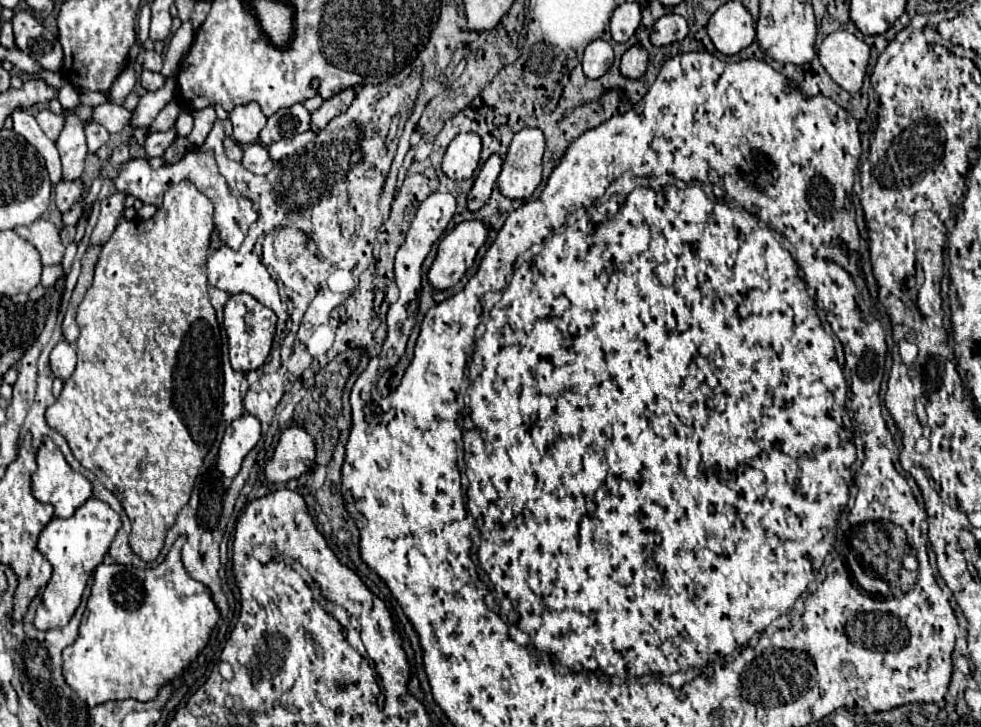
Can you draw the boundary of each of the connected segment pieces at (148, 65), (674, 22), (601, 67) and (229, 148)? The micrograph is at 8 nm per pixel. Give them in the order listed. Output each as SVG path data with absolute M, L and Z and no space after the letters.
M154 50L150 52L144 52L144 64L142 64L146 70L152 70L152 72L160 72L162 70L162 56L156 54Z
M666 14L662 16L650 34L650 42L654 46L666 46L674 42L682 42L688 34L688 24L680 14Z
M594 40L584 50L582 68L588 78L600 78L608 72L612 62L614 62L614 52L612 52L610 44L604 40Z
M224 138L224 152L230 160L240 160L242 158L242 146L238 142L234 142L232 138Z

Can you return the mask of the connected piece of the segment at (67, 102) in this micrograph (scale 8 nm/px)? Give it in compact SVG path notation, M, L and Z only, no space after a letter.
M66 84L66 86L60 88L60 92L58 92L58 100L60 100L62 108L66 108L66 110L68 110L68 108L74 108L74 106L80 104L78 90L76 90L72 84Z

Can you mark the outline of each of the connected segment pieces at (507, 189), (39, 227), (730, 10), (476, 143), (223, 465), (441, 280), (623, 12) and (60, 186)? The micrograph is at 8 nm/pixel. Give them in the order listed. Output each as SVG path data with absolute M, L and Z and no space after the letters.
M524 128L514 134L502 172L496 180L498 190L510 200L526 200L542 180L542 154L546 142L538 128Z
M38 218L38 220L34 220L28 226L16 226L14 232L20 238L24 238L26 242L30 242L38 250L42 266L50 266L50 264L62 262L64 246L60 242L58 228L50 220Z
M740 2L722 4L708 22L708 36L724 56L738 54L756 38L750 12Z
M476 132L458 134L446 148L442 172L452 180L470 178L480 162L482 142Z
M244 414L242 418L234 420L226 428L224 440L220 444L218 470L226 478L234 478L242 466L242 460L258 444L258 440L260 440L260 422L254 416Z
M480 220L458 224L438 246L438 254L428 270L428 282L434 290L454 288L466 270L474 264L476 252L484 246L488 228Z
M636 2L620 4L610 20L610 34L614 42L626 42L640 24L640 6Z
M72 180L72 182L58 182L56 188L54 188L54 202L56 202L56 208L60 212L68 212L80 198L82 194L82 182L80 180Z

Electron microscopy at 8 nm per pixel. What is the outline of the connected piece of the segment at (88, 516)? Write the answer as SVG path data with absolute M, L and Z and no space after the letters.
M98 498L86 500L70 518L52 518L46 528L40 532L38 538L38 550L46 556L46 560L52 564L52 578L44 586L40 598L40 606L34 616L34 628L38 630L52 630L66 626L70 618L74 616L76 608L80 606L82 592L88 584L90 574L98 564L102 564L102 558L106 550L110 548L110 542L114 540L114 534L120 530L122 522L120 516L106 506L106 502L98 502Z

